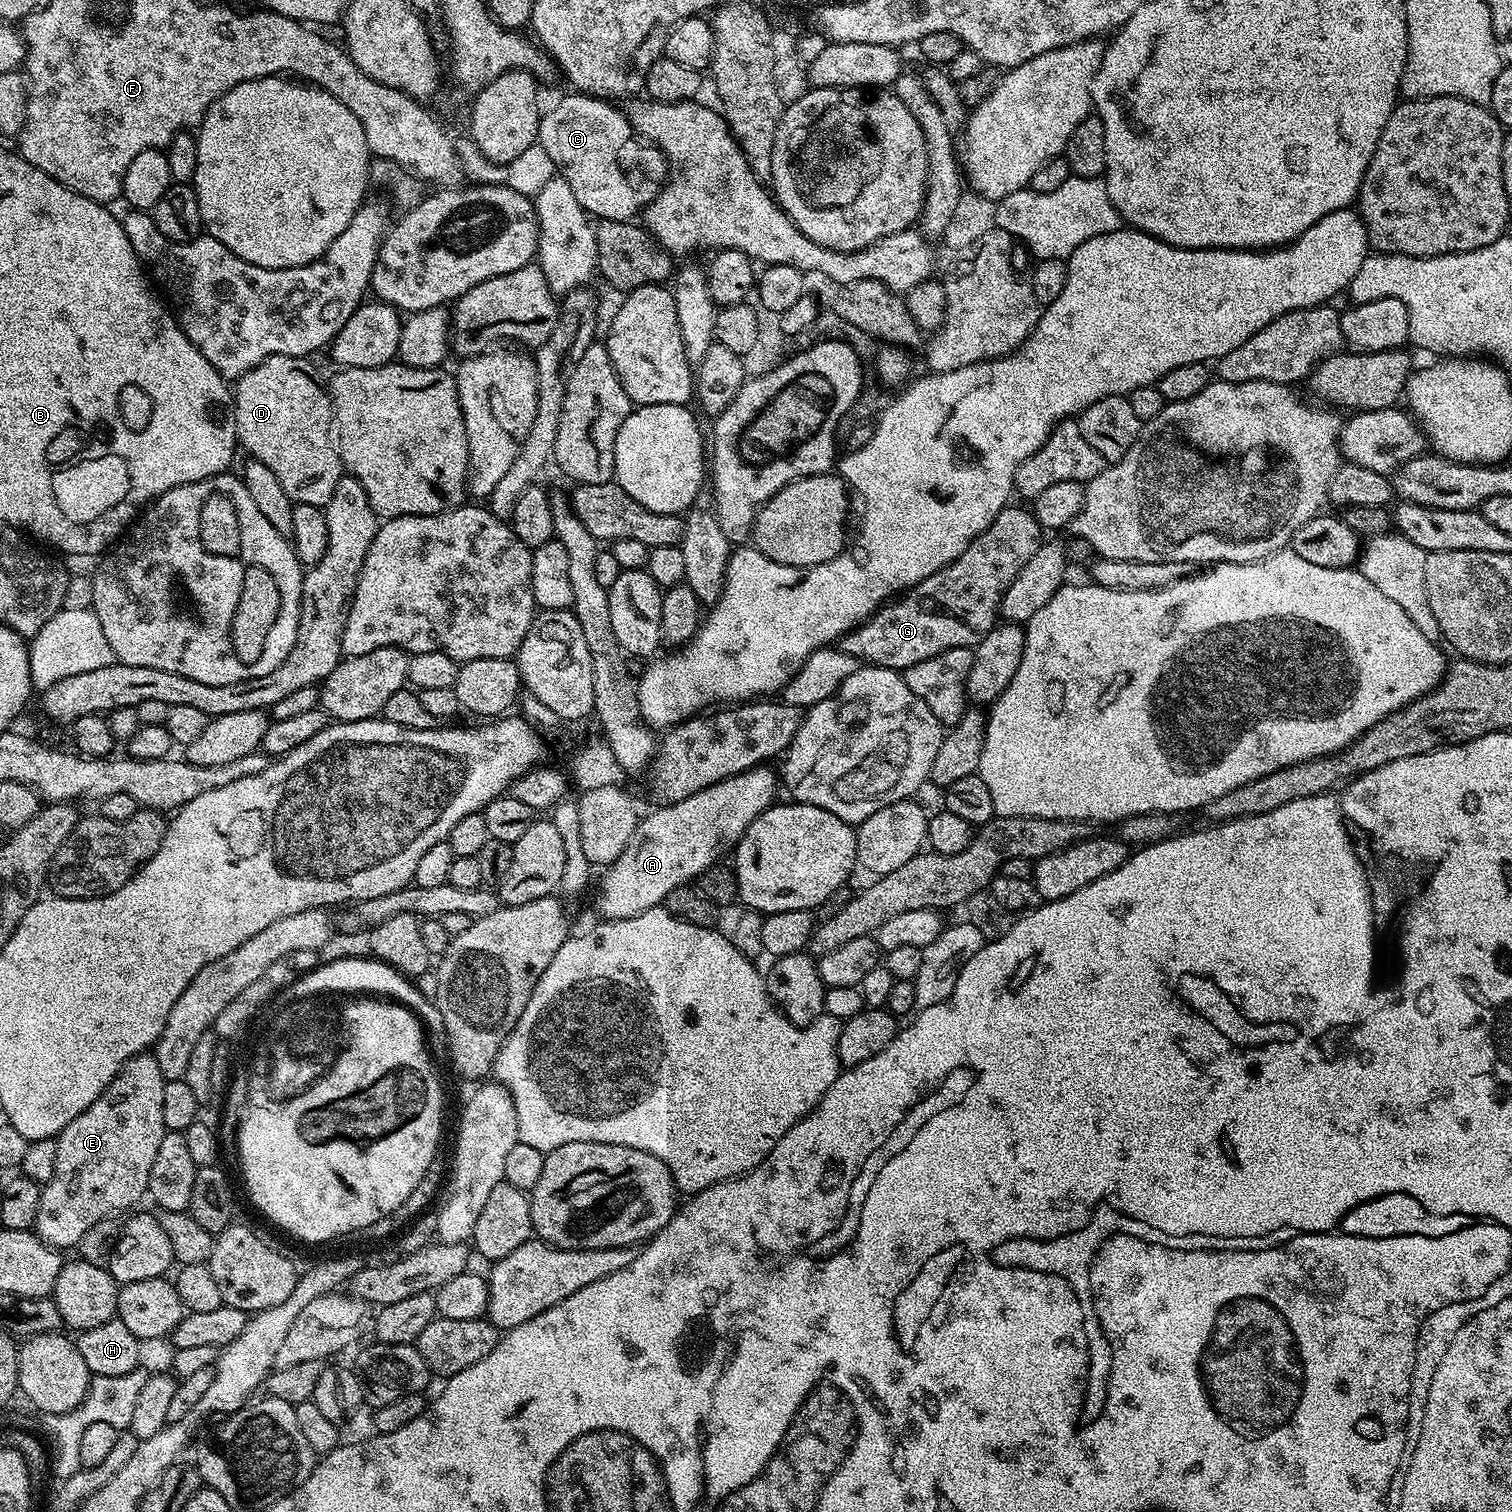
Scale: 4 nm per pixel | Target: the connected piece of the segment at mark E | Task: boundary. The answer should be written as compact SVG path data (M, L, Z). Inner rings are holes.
M141 1054L132 1056L122 1066L122 1070L110 1082L110 1086L106 1086L106 1090L102 1090L102 1094L98 1098L94 1098L94 1102L90 1102L90 1106L86 1106L86 1110L82 1110L82 1114L78 1114L78 1118L74 1118L66 1127L61 1130L59 1136L55 1137L57 1153L54 1157L54 1174L48 1180L47 1184L40 1189L40 1201L38 1202L38 1214L36 1215L36 1223L34 1231L40 1239L57 1250L65 1250L64 1248L75 1249L79 1245L82 1234L86 1234L86 1230L90 1230L90 1226L94 1226L94 1222L98 1222L107 1216L116 1216L120 1212L127 1213L131 1204L136 1204L140 1199L145 1199L148 1191L148 1179L150 1178L150 1166L154 1166L154 1157L158 1154L158 1145L162 1142L165 1134L164 1123L162 1122L162 1090L164 1089L164 1075L158 1066L155 1055Z

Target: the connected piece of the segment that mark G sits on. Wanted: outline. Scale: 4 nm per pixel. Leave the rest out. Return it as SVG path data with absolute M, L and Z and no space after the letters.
M1015 506L1003 508L994 522L990 522L990 526L982 530L982 534L978 534L978 538L974 538L974 542L970 542L970 546L966 546L966 550L962 550L962 554L954 558L954 562L881 604L873 616L840 637L839 650L868 666L903 670L914 666L914 662L926 662L926 658L934 658L934 654L942 654L946 650L975 649L976 644L986 638L988 631L996 627L1001 615L1000 603L1003 595L1022 566L1030 561L1040 547L1040 535L1041 526L1029 509L1027 512L1026 509Z

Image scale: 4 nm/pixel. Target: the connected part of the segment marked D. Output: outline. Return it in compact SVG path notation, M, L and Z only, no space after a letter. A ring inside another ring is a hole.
M278 354L258 362L234 384L234 407L236 410L236 439L239 447L248 451L251 459L270 466L278 478L282 490L292 499L293 505L309 504L323 508L334 494L342 475L340 450L333 439L334 413L332 393L326 387L326 380L320 377L318 369L307 356L287 356Z

